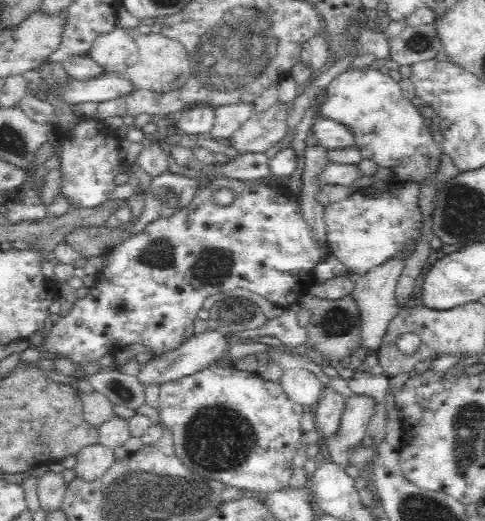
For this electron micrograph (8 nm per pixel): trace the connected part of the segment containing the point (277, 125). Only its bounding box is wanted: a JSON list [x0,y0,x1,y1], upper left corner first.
[228,104,289,153]

